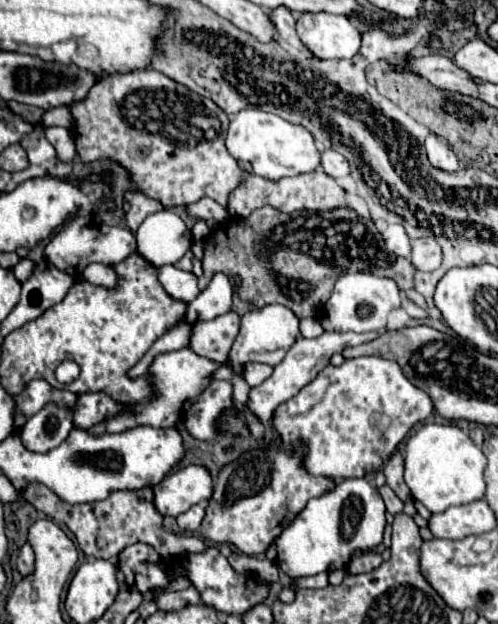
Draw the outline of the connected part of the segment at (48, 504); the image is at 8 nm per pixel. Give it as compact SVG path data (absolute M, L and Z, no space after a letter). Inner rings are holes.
M32 482L26 486L22 496L40 512L66 524L68 530L76 536L80 550L92 558L116 560L118 554L126 546L132 546L136 542L144 542L152 546L164 560L172 560L180 554L202 554L204 550L208 550L208 544L202 538L182 536L182 540L178 540L176 534L168 534L168 531L163 529L164 517L156 512L152 504L150 488L140 488L140 490L130 490L130 492L112 492L106 500L92 502L92 504L68 504L60 500L52 490L48 490L44 484ZM178 542L180 542L180 548L178 548Z

